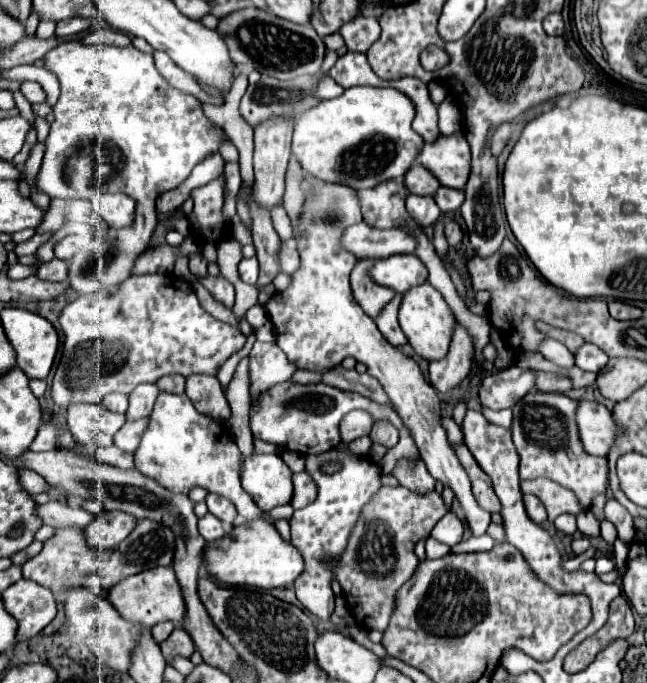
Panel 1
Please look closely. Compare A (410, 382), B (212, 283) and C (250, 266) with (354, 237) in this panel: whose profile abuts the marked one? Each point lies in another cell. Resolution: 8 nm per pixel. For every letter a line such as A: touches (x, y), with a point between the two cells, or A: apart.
A: touches (340, 245)
B: apart
C: apart

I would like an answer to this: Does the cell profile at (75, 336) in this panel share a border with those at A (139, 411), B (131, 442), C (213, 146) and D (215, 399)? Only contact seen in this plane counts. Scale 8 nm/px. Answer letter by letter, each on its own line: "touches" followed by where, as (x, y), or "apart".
A: touches (142, 383)
B: apart
C: touches (105, 292)
D: touches (201, 373)

